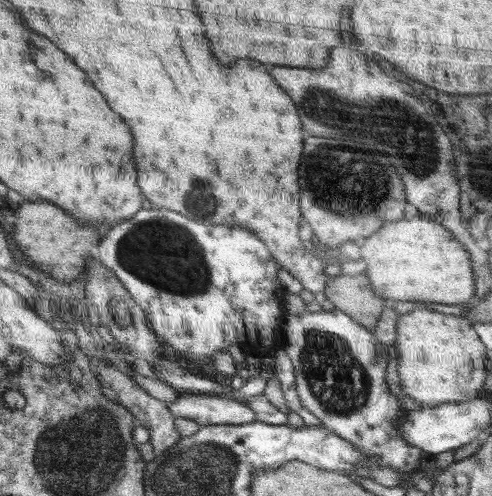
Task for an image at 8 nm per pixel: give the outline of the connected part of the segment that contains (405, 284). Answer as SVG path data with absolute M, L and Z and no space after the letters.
M419 215L412 221L390 221L384 223L374 235L366 237L360 247L360 255L367 265L363 273L370 280L372 289L378 297L388 302L422 302L440 303L444 305L464 305L475 295L475 279L464 247L452 239L448 228L434 223L434 220Z

